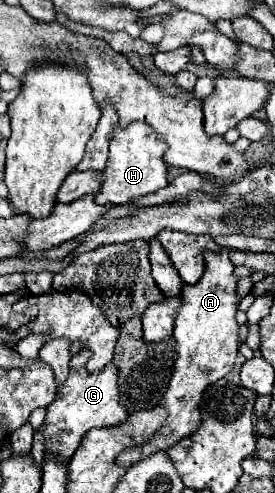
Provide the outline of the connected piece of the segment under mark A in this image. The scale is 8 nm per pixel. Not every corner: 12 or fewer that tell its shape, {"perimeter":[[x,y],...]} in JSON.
{"perimeter":[[230,248],[182,288],[162,428],[116,464],[168,450],[200,426],[200,398],[238,354]]}

